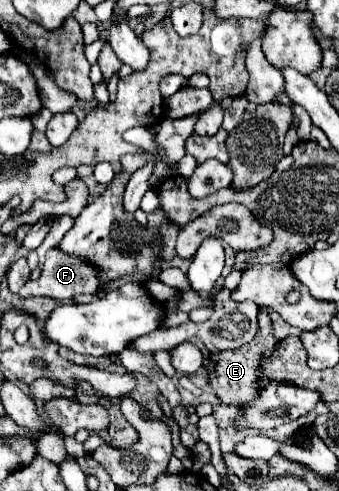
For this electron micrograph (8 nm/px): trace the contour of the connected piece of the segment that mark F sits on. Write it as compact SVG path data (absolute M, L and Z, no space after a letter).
M52 247L46 253L46 261L42 265L42 275L36 281L28 281L22 289L20 289L20 297L32 297L32 295L46 295L52 297L56 301L72 301L76 295L96 295L100 289L104 287L102 279L100 279L100 269L96 269L96 265L92 265L88 259L78 257L78 255L70 255L64 253L60 247Z

